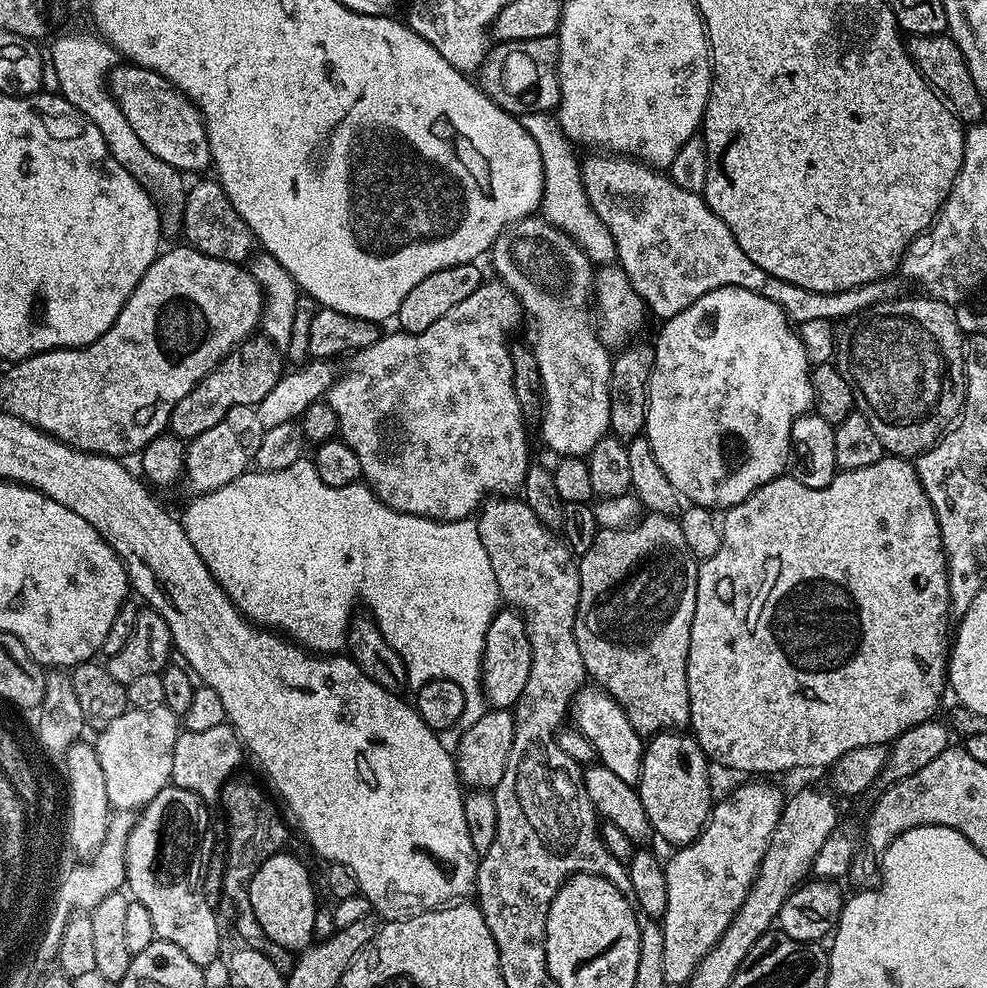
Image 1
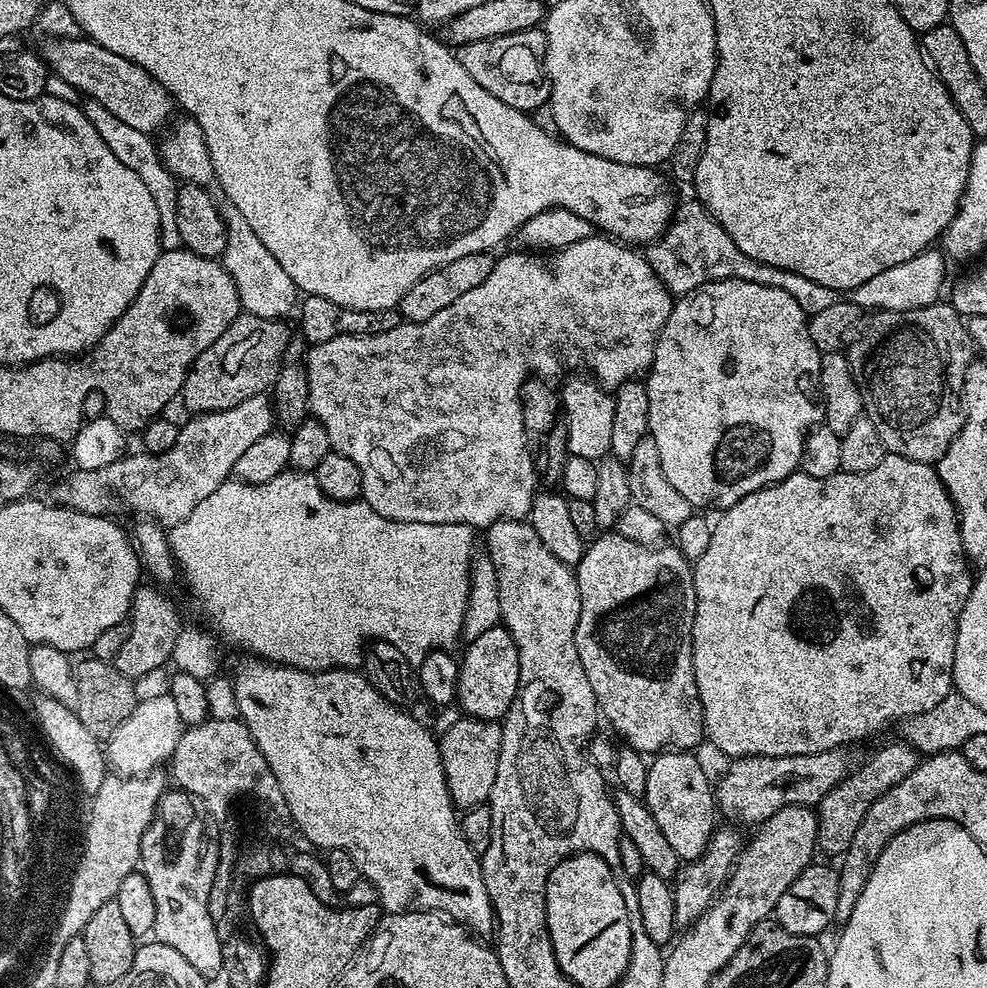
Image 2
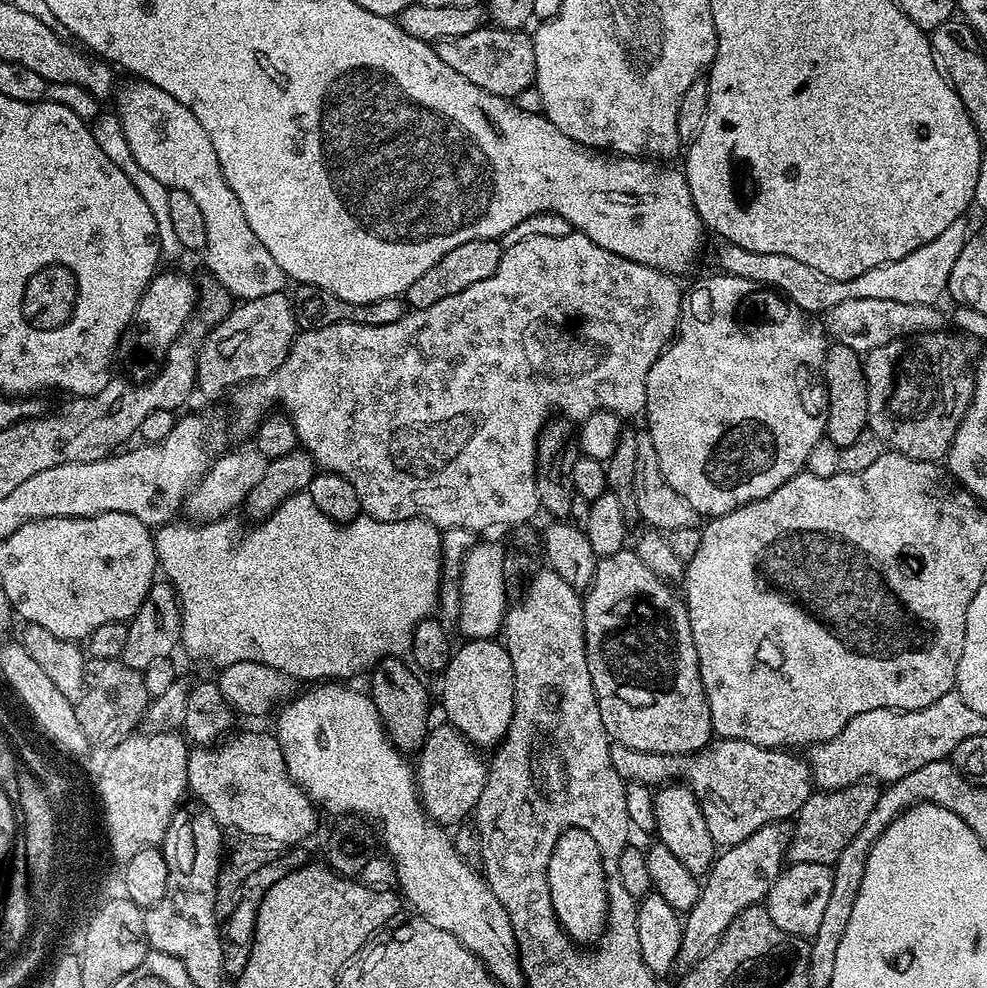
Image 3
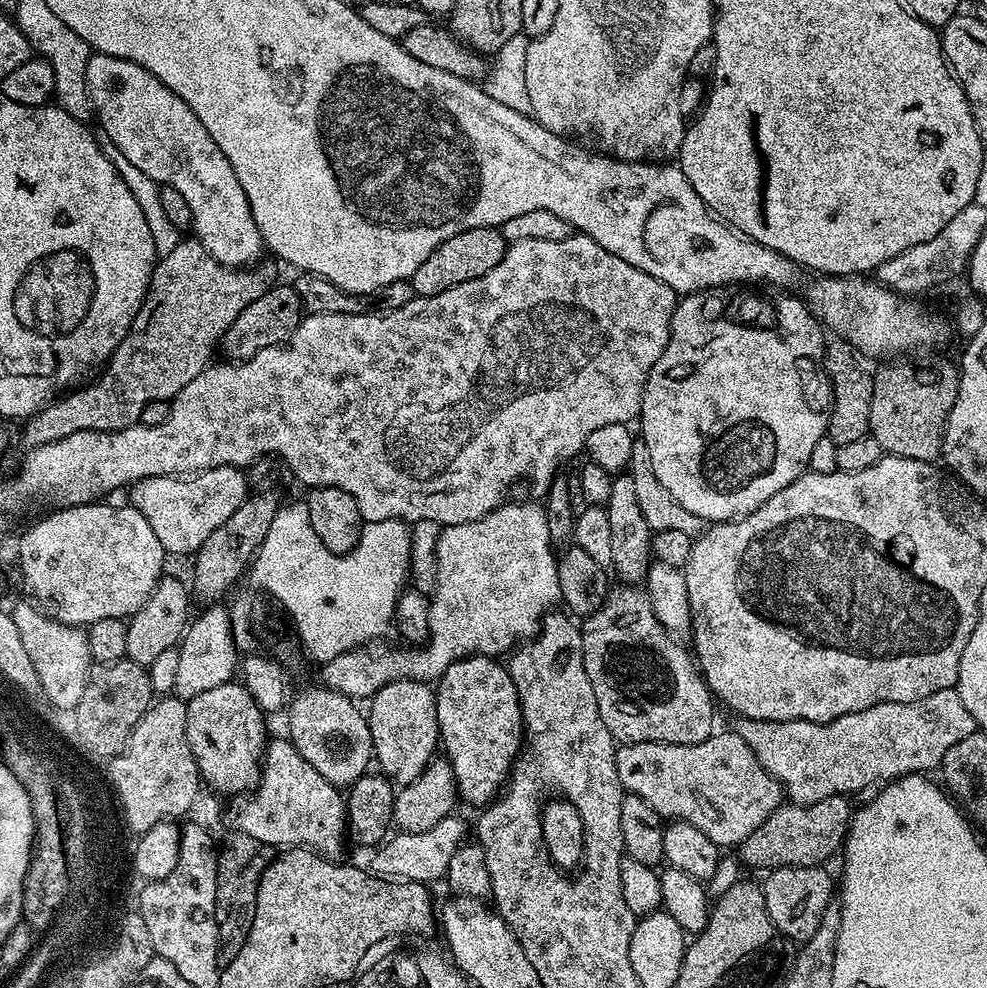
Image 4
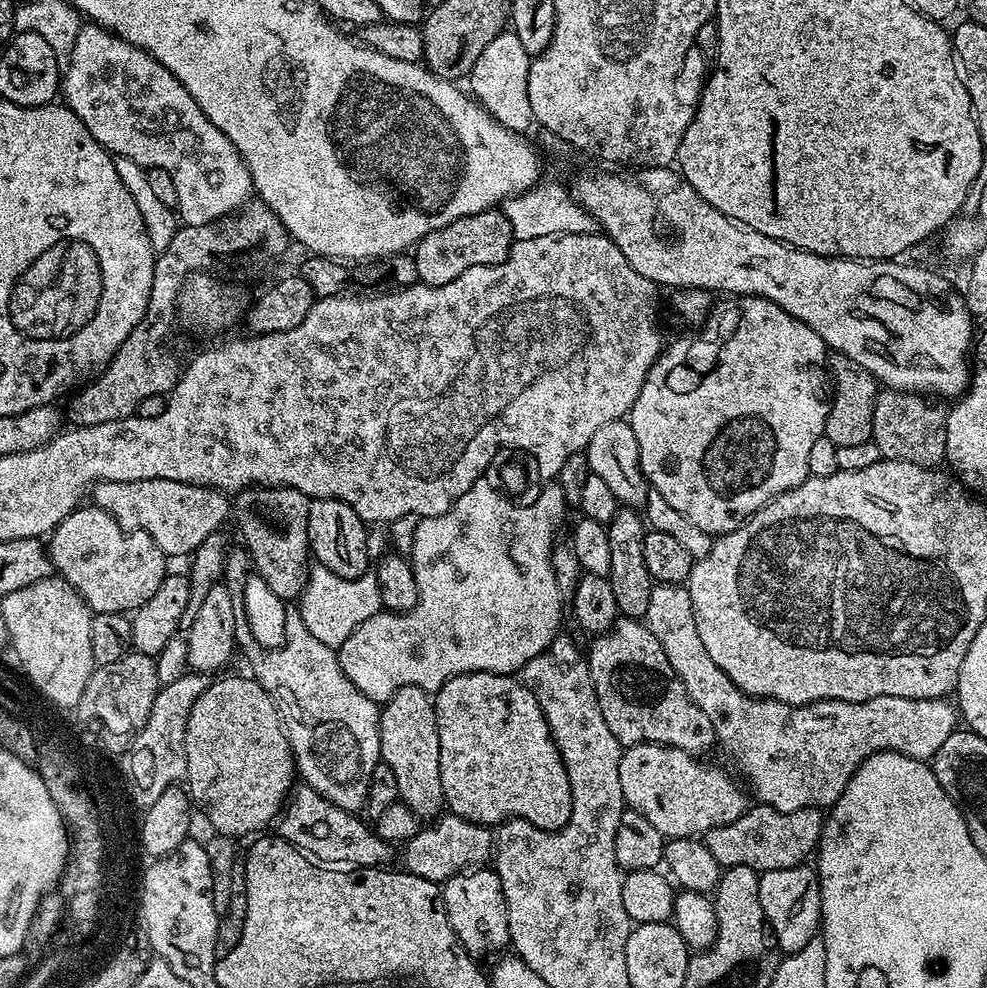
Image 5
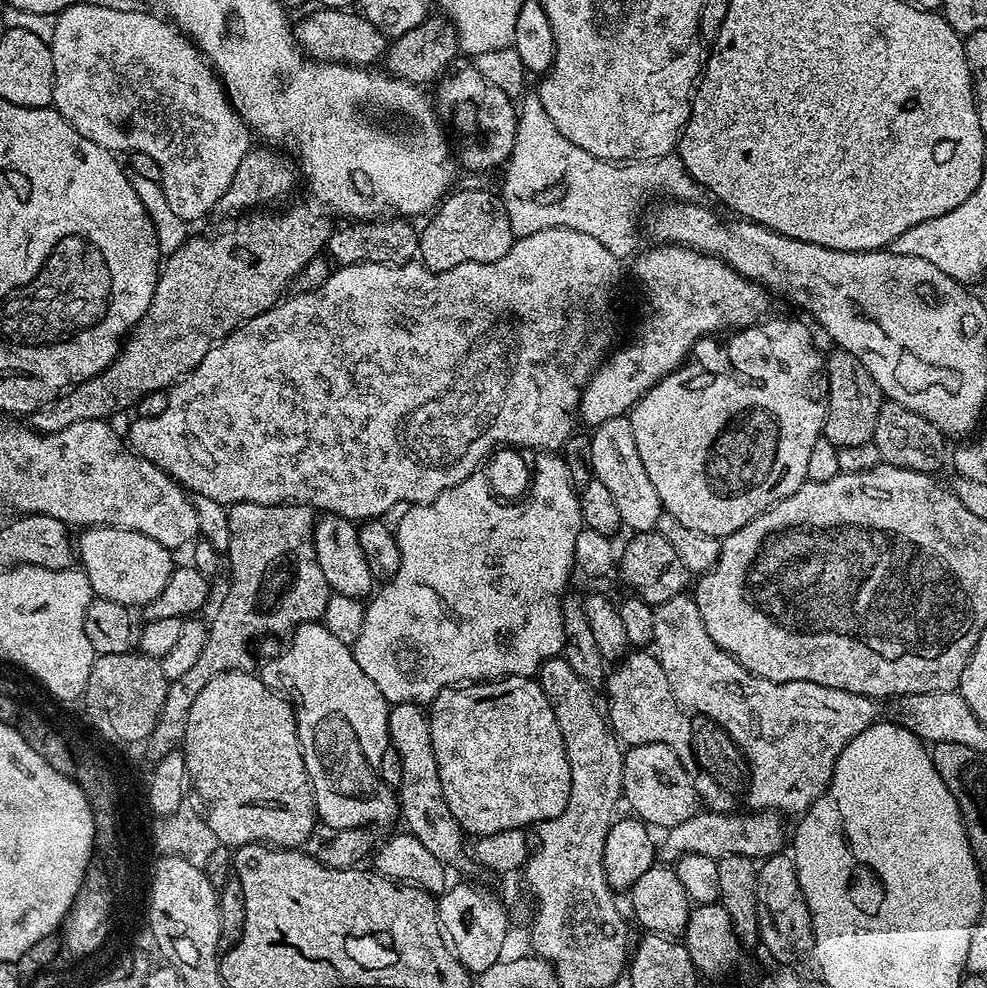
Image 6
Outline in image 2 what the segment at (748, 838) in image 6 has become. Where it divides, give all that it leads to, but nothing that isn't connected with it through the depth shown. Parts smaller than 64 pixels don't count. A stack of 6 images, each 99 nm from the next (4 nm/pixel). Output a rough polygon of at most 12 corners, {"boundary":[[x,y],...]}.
{"boundary":[[907,742],[877,750],[818,805],[818,848],[839,857],[866,810],[913,772]]}

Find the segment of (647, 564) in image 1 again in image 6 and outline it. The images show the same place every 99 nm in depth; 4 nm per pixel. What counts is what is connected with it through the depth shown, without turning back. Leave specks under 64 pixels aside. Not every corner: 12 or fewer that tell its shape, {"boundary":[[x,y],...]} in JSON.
{"boundary":[[648,650],[607,673],[621,745],[665,744],[705,805],[722,800],[690,754],[689,713]]}

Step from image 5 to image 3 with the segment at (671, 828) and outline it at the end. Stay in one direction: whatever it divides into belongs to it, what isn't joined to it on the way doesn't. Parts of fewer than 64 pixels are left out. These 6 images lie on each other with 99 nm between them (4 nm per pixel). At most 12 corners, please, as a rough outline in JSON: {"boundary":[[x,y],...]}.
{"boundary":[[716,738],[687,756],[613,743],[625,782],[687,784],[718,846],[791,821],[807,759]]}

